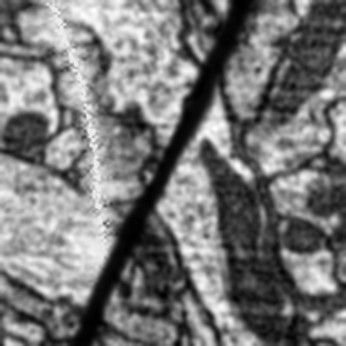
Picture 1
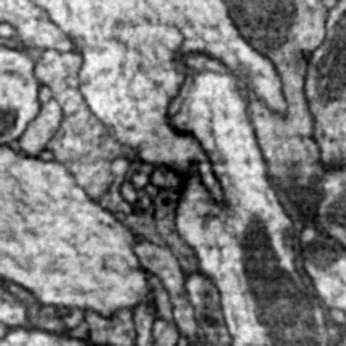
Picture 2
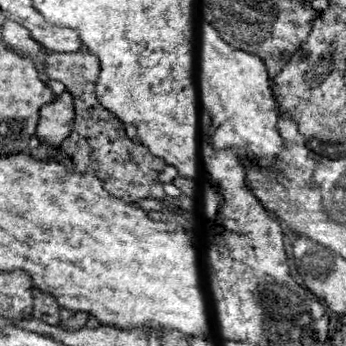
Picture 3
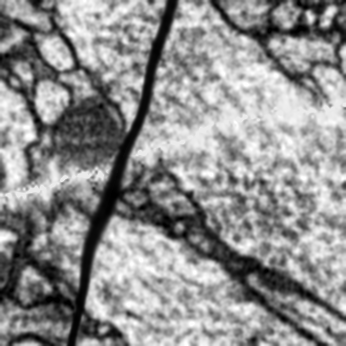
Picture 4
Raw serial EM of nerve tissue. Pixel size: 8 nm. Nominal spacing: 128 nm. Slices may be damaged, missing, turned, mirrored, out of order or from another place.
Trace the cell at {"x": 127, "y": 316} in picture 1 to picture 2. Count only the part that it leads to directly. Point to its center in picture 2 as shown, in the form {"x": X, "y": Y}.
{"x": 119, "y": 333}

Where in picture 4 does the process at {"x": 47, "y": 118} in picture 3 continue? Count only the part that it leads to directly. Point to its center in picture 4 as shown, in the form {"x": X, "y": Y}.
{"x": 52, "y": 100}

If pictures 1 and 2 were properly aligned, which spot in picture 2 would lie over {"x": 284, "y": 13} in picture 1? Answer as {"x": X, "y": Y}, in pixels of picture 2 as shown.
{"x": 307, "y": 29}

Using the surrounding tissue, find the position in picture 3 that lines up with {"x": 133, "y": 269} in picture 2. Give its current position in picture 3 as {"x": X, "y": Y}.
{"x": 152, "y": 268}

